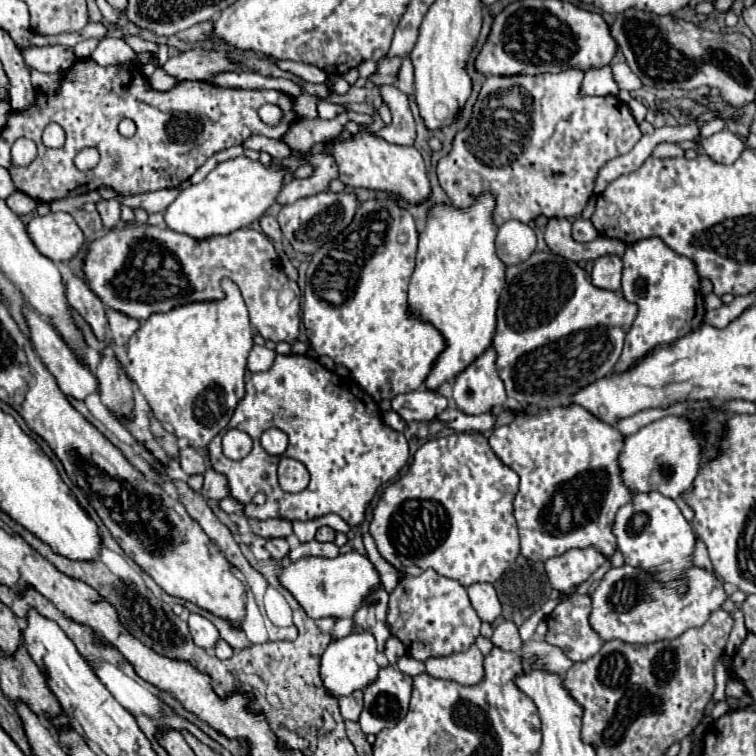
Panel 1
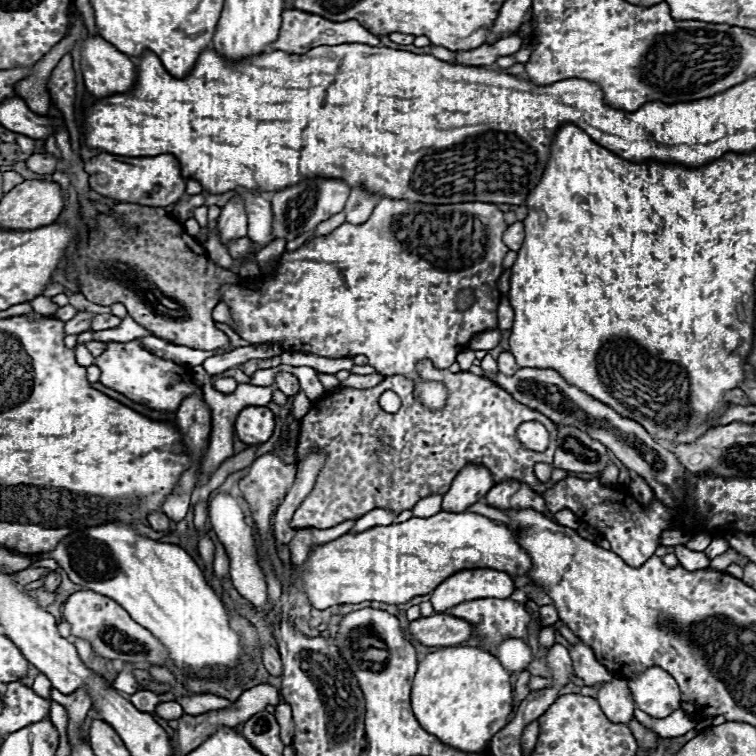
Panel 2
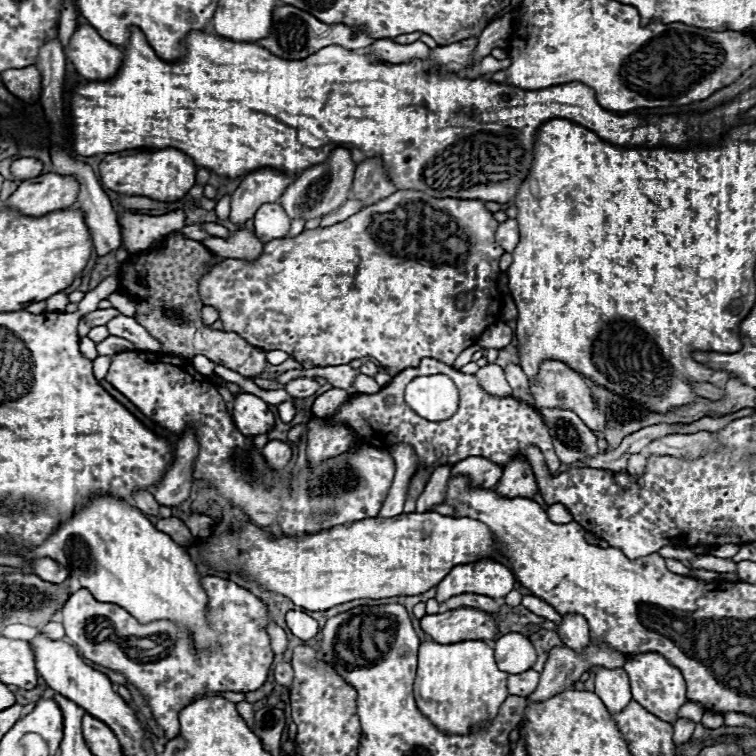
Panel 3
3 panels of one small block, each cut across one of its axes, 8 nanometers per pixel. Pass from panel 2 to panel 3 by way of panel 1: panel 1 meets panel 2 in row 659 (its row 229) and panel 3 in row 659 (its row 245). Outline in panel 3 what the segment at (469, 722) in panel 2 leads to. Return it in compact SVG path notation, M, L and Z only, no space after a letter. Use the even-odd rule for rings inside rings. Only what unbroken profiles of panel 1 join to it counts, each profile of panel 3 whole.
M480 640L456 644L422 642L418 652L418 674L414 700L418 710L444 734L468 734L492 722L508 698L508 672L498 670L494 650Z

